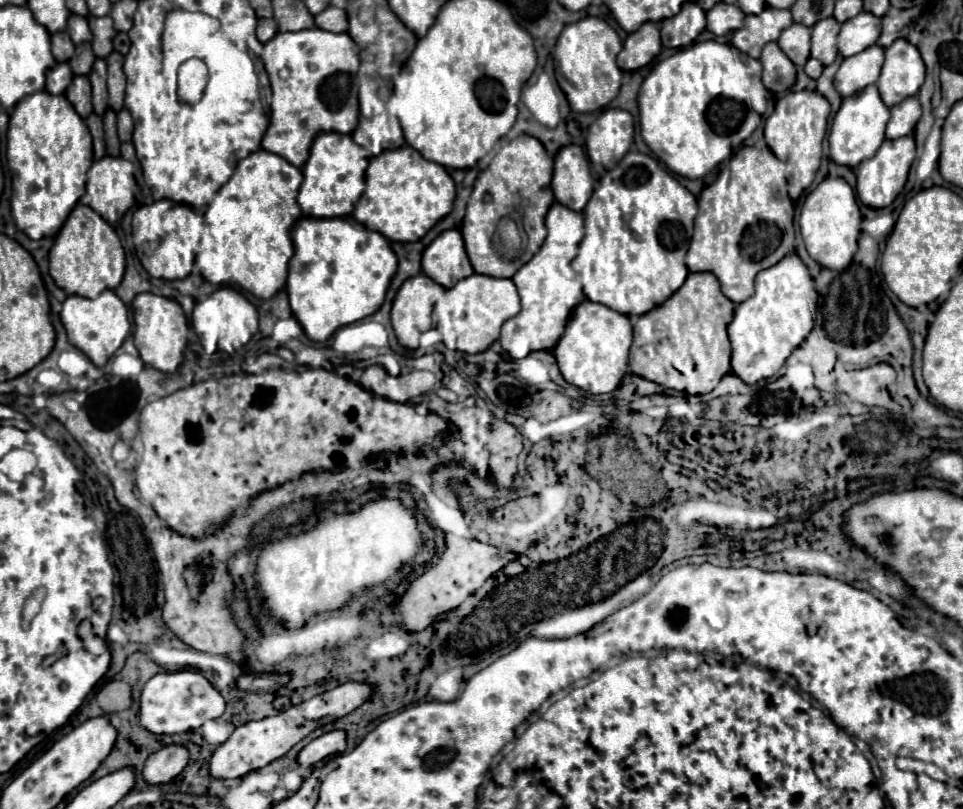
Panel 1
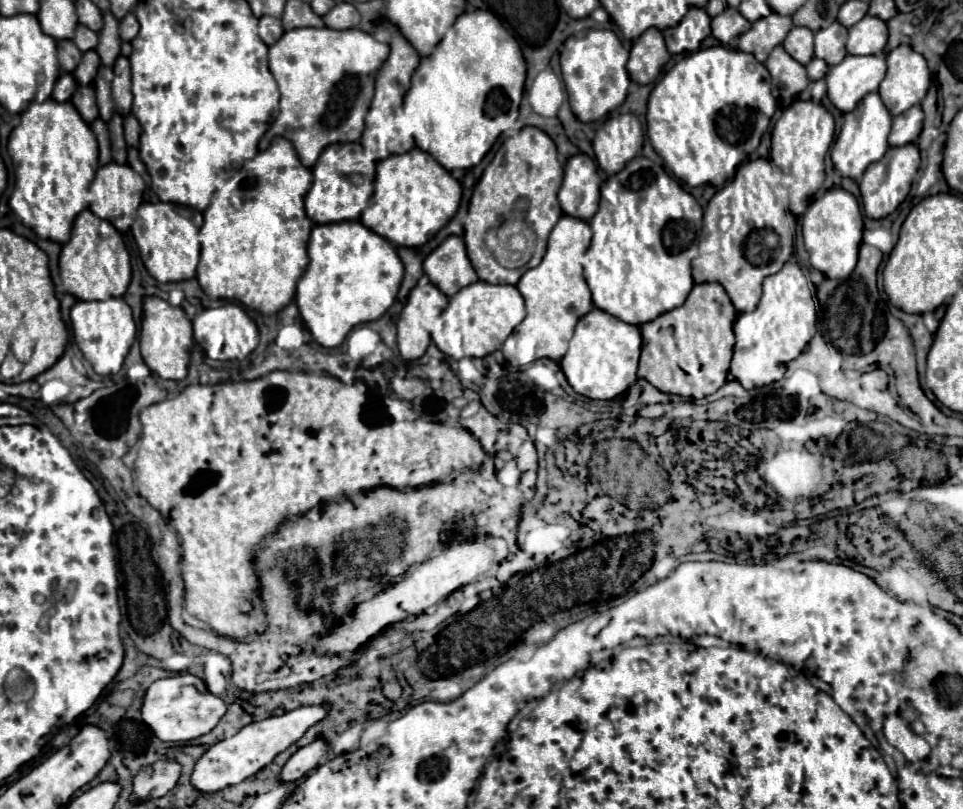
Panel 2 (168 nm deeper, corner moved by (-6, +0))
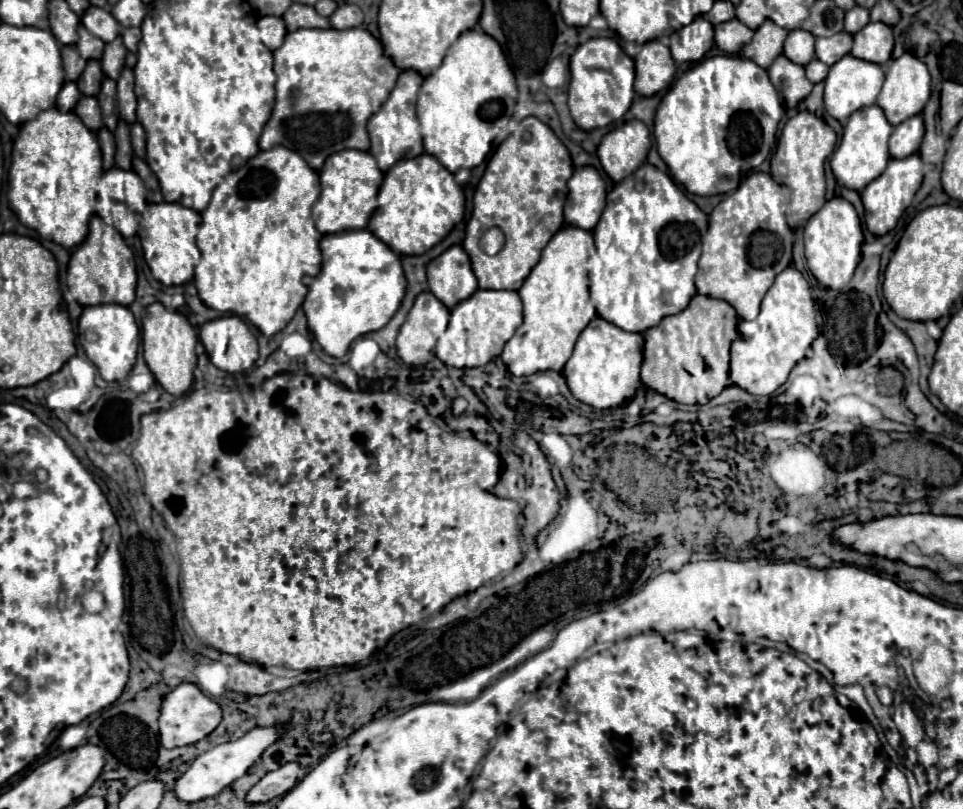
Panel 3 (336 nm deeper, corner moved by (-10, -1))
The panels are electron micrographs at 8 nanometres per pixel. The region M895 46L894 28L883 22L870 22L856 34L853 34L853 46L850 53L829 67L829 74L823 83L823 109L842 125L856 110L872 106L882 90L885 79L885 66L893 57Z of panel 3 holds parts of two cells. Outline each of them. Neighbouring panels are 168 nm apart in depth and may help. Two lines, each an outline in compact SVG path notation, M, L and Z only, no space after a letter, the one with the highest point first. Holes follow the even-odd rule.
M870 22L853 34L852 56L886 66L893 57L894 28L883 22Z
M851 54L838 60L836 64L829 67L829 74L823 81L825 84L823 88L824 112L838 120L840 124L845 125L845 122L856 110L872 106L876 102L879 91L882 90L885 71L885 66L860 60Z

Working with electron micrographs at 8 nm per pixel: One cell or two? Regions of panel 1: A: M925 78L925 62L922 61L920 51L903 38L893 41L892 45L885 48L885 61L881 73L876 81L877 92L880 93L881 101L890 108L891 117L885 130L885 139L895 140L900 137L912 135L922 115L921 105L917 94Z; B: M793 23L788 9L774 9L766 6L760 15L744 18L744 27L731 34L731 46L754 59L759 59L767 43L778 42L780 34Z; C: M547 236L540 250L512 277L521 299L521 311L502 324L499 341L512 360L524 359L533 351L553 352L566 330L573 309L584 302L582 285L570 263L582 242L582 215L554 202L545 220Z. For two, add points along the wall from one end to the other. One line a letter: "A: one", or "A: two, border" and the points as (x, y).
A: two, border (916, 96), (908, 96), (894, 104), (891, 108)
B: one
C: one

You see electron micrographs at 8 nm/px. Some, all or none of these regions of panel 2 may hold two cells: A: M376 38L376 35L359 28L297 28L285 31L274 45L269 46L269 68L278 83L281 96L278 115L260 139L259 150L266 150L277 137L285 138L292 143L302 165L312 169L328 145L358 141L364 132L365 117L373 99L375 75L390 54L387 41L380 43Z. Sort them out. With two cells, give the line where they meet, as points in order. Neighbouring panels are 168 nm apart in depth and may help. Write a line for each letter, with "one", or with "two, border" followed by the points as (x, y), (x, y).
A: one

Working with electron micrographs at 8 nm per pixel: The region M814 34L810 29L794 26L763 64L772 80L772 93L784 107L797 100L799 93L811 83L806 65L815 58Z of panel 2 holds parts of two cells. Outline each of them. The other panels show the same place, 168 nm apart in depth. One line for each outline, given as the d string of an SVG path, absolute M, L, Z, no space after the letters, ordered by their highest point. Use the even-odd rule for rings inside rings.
M794 26L781 43L786 53L798 63L809 65L814 56L814 34L810 29Z
M782 44L774 47L763 65L768 69L772 80L772 93L784 107L797 100L799 93L811 83L806 66L790 57Z

